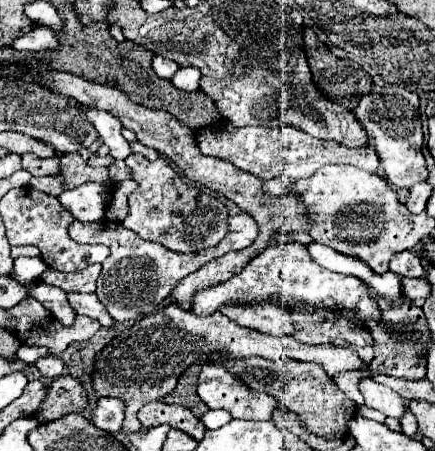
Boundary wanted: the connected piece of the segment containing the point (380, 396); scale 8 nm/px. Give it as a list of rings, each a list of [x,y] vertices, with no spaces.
[[[363,378],[359,382],[359,390],[365,396],[365,406],[375,408],[385,416],[391,416],[397,420],[405,414],[405,400],[397,392],[391,392],[387,386],[377,384],[371,378]]]

